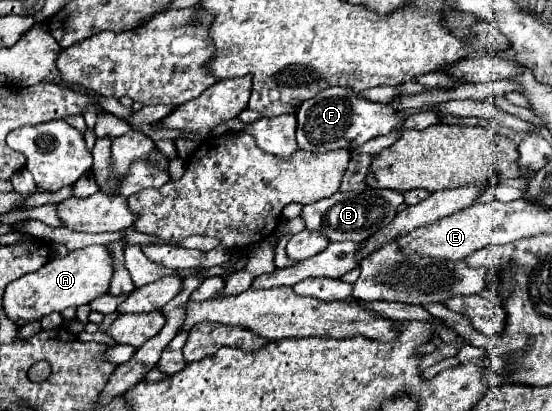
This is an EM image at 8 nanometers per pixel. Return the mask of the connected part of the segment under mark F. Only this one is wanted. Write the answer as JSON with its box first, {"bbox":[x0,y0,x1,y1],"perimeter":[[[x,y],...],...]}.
{"bbox":[297,88,405,152],"perimeter":[[[327,88],[317,96],[305,100],[297,112],[297,144],[301,150],[309,152],[327,152],[337,148],[357,148],[371,138],[385,136],[403,126],[405,118],[391,106],[375,104],[351,88]]]}

